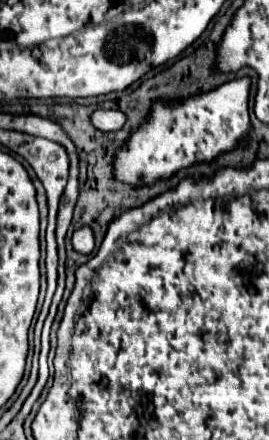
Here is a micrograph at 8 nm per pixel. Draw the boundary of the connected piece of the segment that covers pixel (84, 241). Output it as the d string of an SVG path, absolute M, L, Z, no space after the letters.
M82 227L78 231L74 231L72 235L72 245L78 253L82 255L90 255L92 249L94 249L94 235L92 235L92 229L88 227Z

